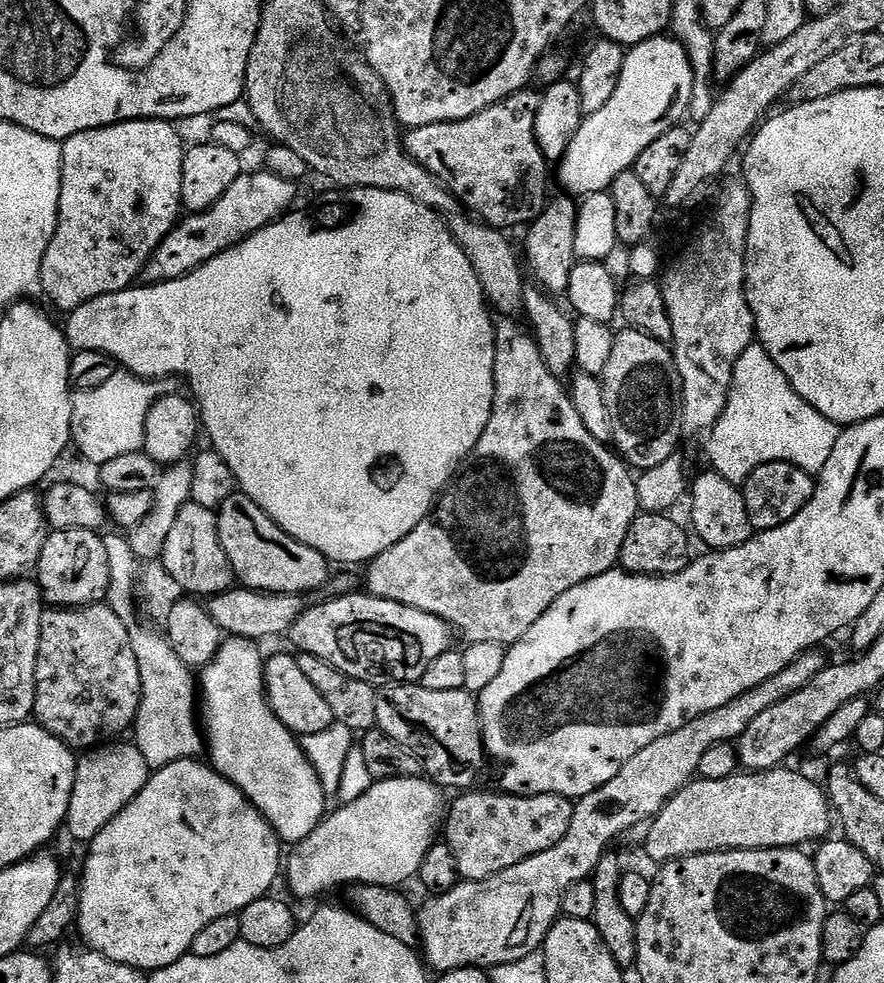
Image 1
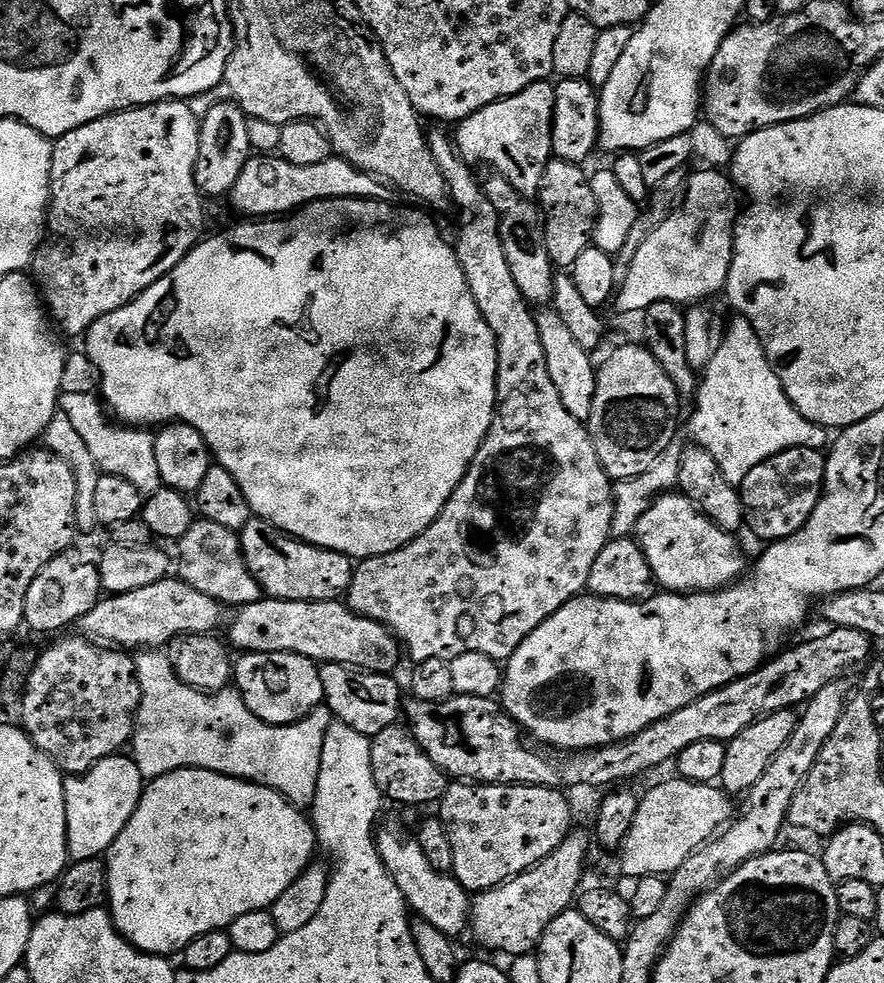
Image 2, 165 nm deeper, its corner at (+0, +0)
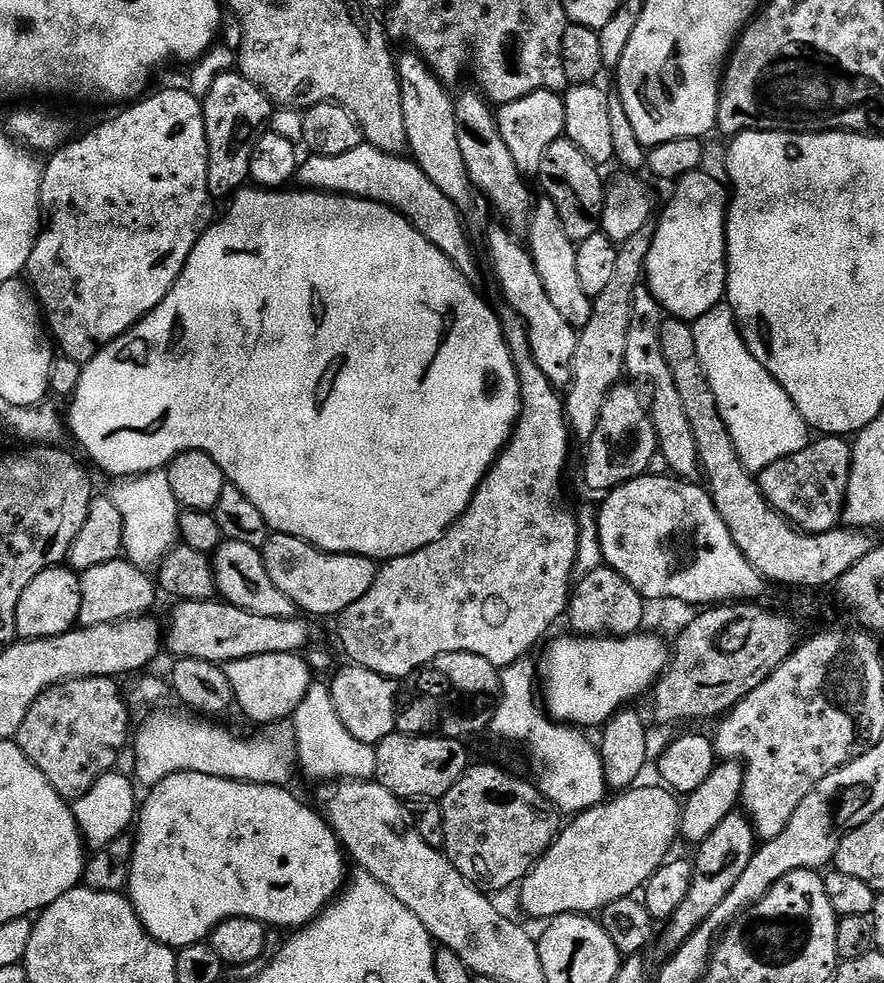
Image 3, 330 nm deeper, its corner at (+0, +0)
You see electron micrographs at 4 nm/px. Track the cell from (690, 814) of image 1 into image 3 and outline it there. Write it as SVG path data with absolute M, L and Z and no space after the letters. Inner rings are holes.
M633 786L615 798L605 799L602 804L573 815L563 825L560 835L548 848L548 853L535 864L519 885L520 904L528 916L537 916L541 922L553 916L573 914L596 914L610 902L618 902L627 896L635 897L647 884L649 878L669 859L668 851L680 836L680 813L682 804L669 789L640 788Z

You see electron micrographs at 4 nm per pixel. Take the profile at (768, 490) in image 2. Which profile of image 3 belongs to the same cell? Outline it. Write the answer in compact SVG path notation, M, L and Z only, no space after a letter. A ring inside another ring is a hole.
M824 434L816 439L798 450L798 454L788 455L772 463L757 477L763 496L802 532L830 532L841 523L852 469L852 444L845 437Z

